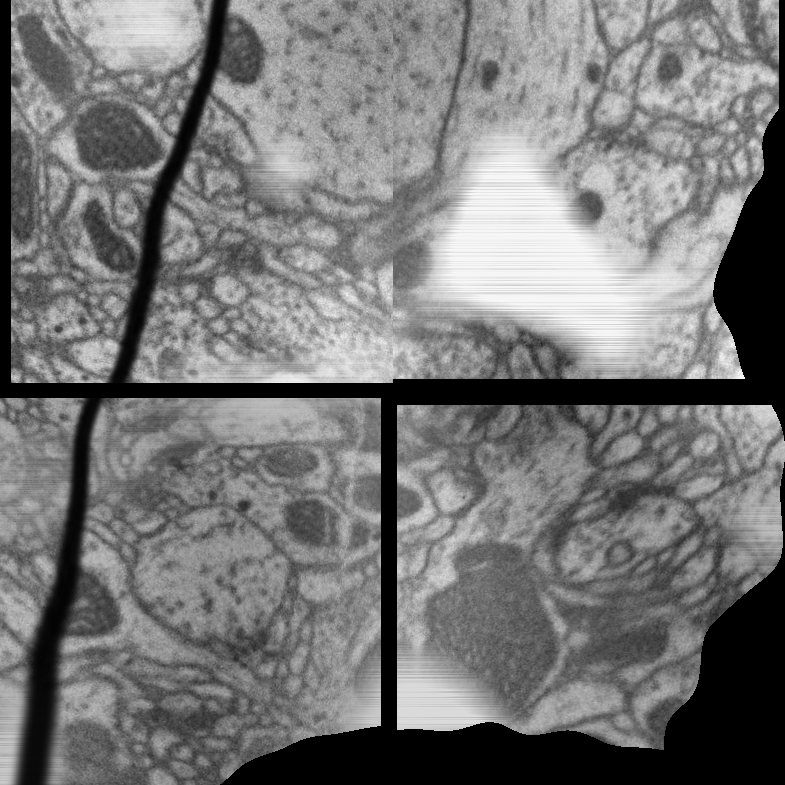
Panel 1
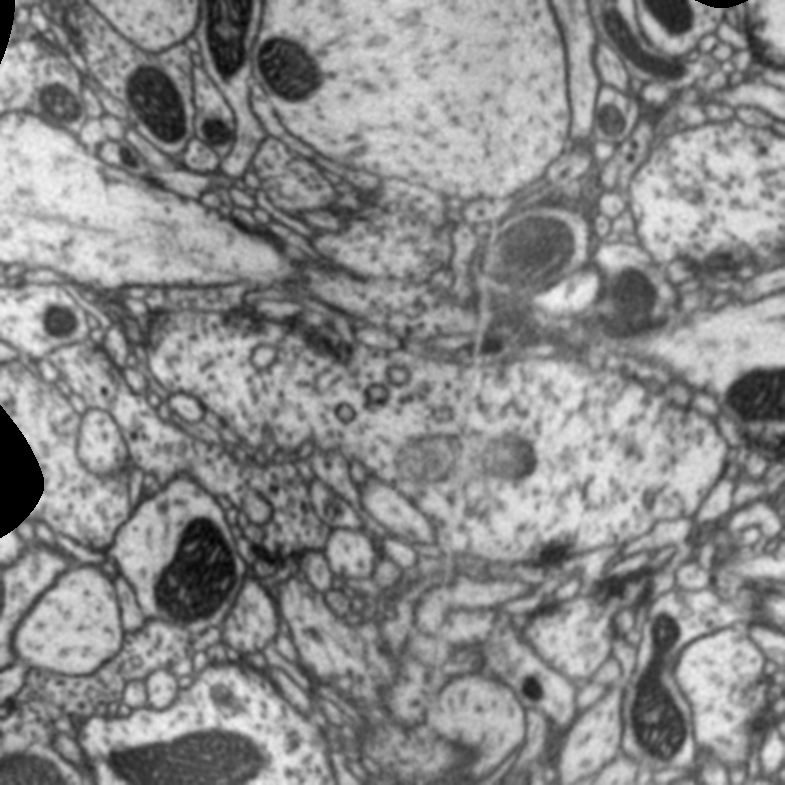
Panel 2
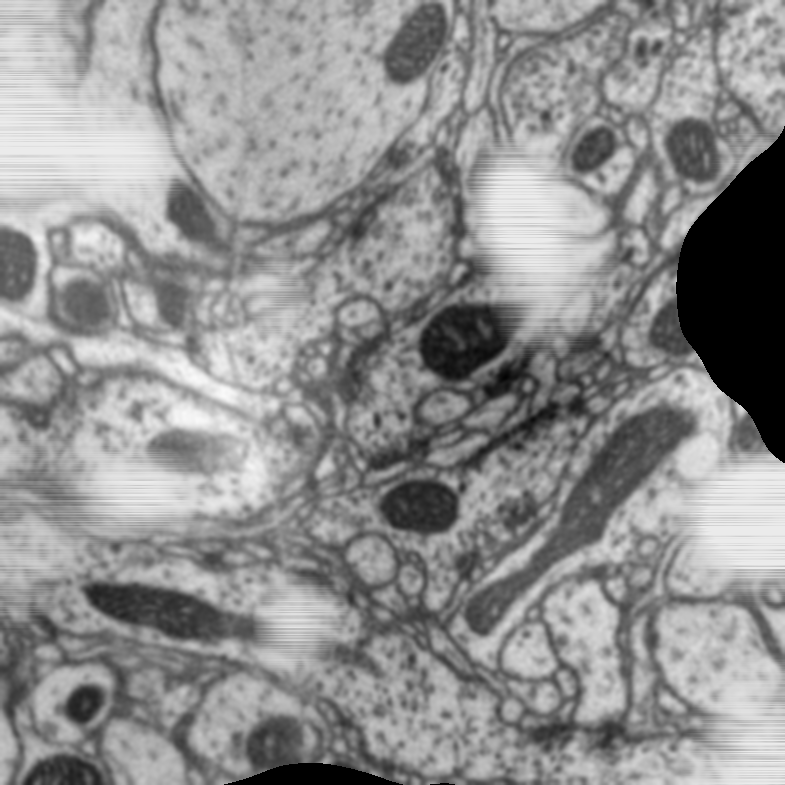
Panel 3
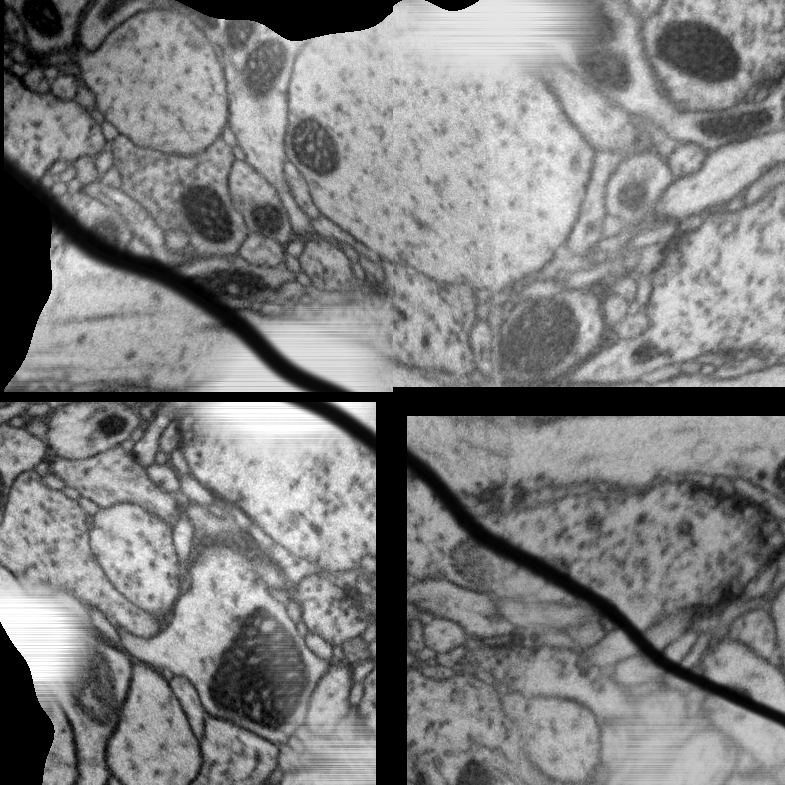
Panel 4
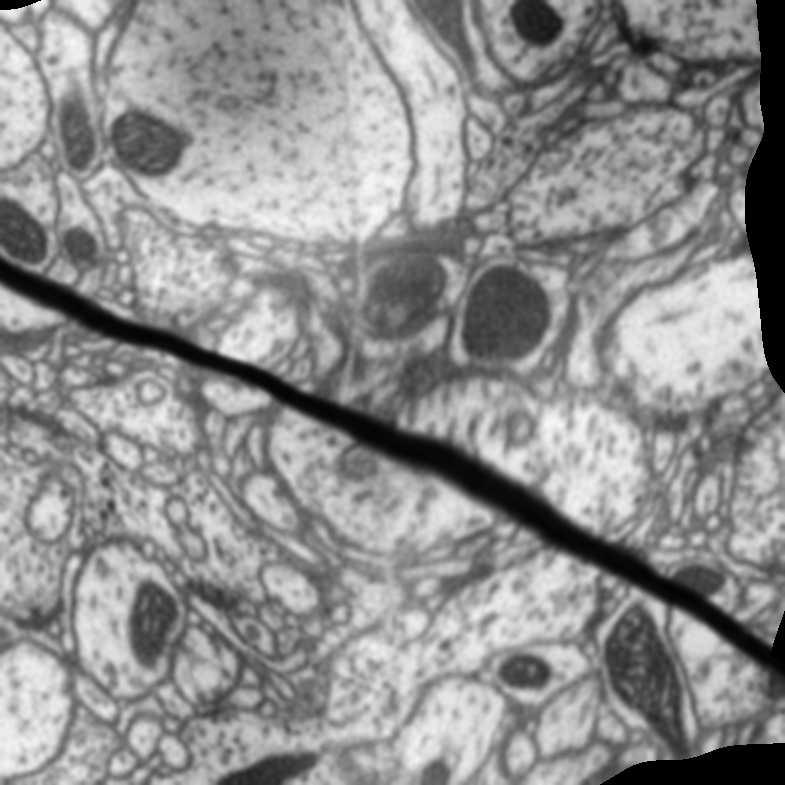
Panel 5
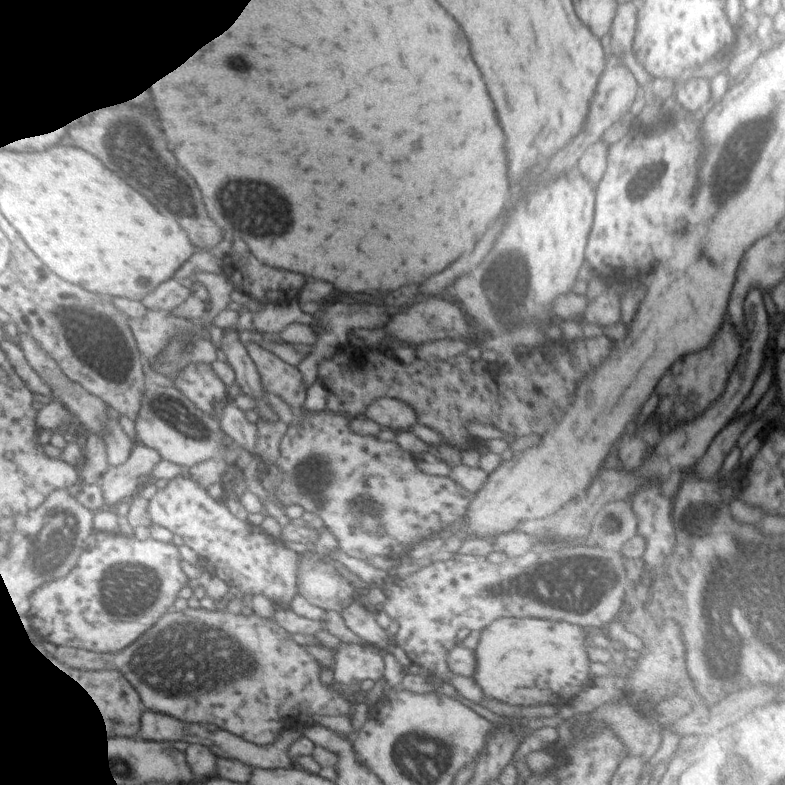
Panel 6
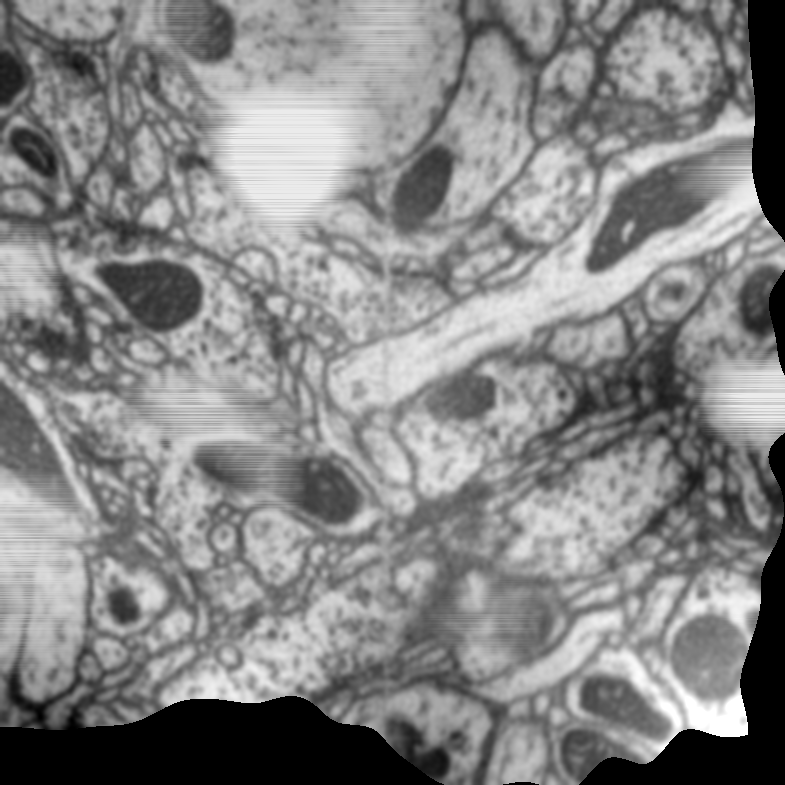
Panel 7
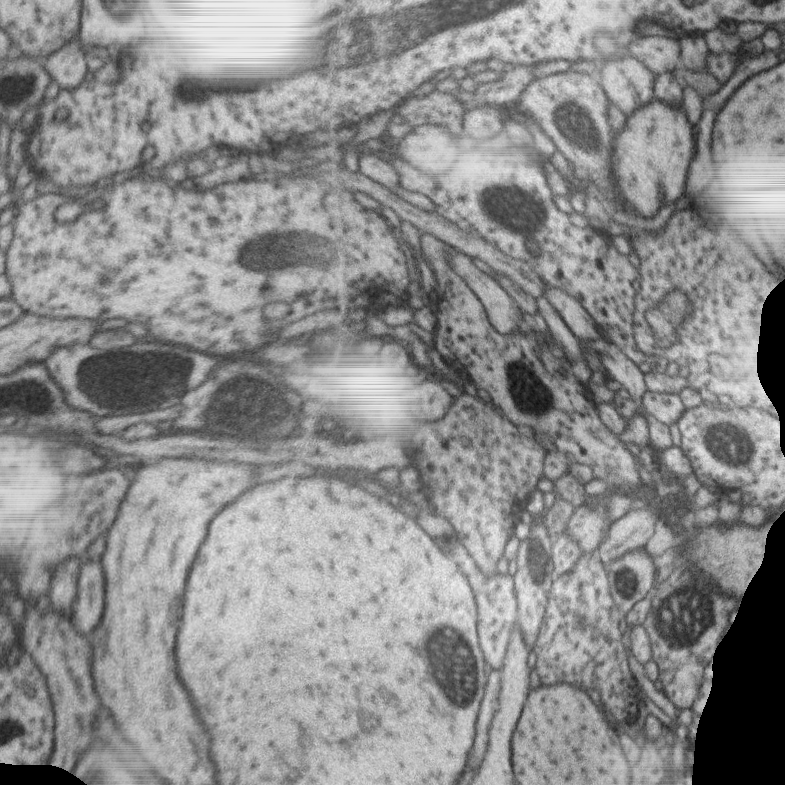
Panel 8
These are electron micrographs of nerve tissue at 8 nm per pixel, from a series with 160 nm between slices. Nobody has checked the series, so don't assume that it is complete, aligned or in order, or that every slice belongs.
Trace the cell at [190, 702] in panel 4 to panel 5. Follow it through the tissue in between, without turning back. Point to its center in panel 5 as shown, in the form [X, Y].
[93, 696]

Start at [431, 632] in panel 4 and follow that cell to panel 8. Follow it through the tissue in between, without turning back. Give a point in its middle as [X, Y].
[433, 149]

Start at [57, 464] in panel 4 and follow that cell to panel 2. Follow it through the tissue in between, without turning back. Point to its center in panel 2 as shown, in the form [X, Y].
[157, 447]

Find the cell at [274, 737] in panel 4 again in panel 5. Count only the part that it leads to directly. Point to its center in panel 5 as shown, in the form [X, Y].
[123, 616]

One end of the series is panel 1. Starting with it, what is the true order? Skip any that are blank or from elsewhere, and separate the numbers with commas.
1, 6, 7, 3, 8, 5, 2, 4

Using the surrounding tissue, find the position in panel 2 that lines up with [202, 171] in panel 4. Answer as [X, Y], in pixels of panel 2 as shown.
[160, 59]

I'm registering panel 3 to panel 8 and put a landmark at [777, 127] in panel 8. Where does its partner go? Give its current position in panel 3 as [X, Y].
[693, 641]

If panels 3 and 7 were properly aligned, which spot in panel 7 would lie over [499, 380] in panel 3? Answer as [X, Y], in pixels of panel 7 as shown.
[127, 331]

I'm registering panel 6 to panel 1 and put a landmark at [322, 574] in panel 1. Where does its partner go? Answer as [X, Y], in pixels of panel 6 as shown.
[620, 617]

